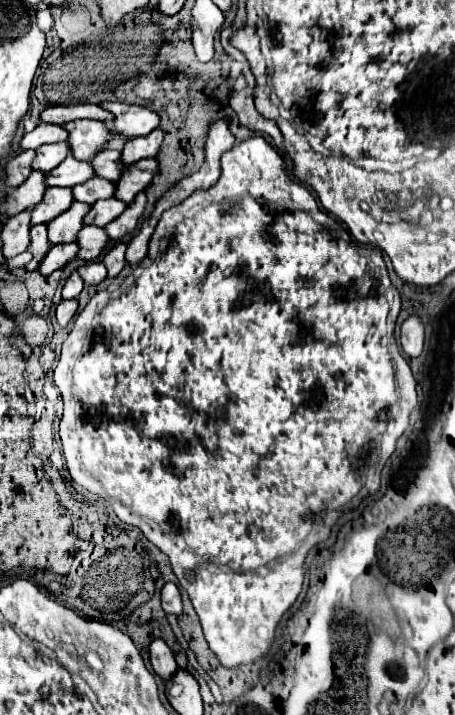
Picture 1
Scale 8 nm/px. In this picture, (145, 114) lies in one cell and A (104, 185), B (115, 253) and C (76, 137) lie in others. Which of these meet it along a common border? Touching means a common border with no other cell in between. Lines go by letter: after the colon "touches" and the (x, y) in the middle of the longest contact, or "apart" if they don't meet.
A: apart
B: apart
C: touches (115, 131)

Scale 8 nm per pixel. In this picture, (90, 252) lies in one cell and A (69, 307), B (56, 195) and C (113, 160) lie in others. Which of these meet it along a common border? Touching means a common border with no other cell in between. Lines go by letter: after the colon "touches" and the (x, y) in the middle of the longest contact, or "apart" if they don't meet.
A: apart
B: apart
C: apart

